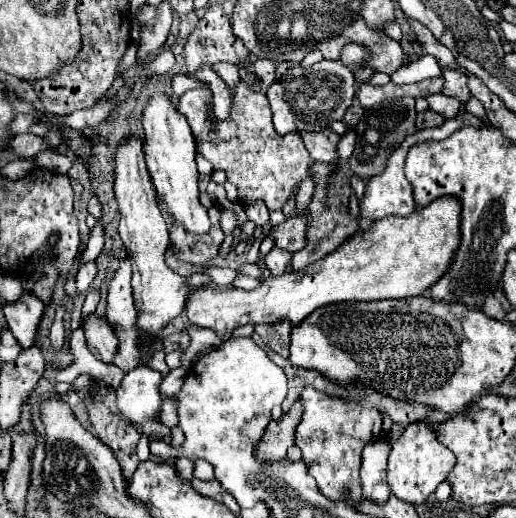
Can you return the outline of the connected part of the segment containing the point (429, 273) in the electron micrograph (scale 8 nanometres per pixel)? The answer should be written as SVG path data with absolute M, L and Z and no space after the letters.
M439 197L407 217L387 217L375 221L369 231L355 233L333 253L309 265L301 273L269 277L253 291L235 287L197 287L189 293L185 311L193 325L209 327L227 337L233 329L247 323L273 323L289 317L295 325L313 309L339 301L407 299L425 295L449 269L461 243L461 201Z

